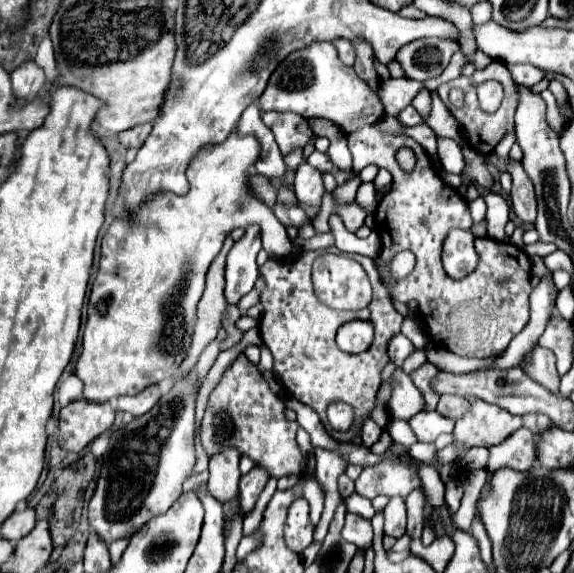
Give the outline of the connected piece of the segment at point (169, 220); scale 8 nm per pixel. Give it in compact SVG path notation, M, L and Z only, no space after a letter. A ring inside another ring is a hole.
M232 131L226 143L204 145L188 167L190 191L188 195L154 195L142 211L134 217L116 219L102 239L102 259L98 275L92 283L88 313L90 319L84 327L82 353L76 363L76 377L84 383L84 399L88 401L110 401L120 395L136 395L148 385L160 383L162 379L174 377L180 363L186 357L184 335L186 323L194 319L196 305L204 293L206 271L214 257L220 253L224 239L236 227L258 225L262 231L262 245L274 257L294 255L294 245L286 239L286 227L274 217L272 209L256 199L250 191L250 177L254 163L260 155L260 141L254 135L238 135Z

